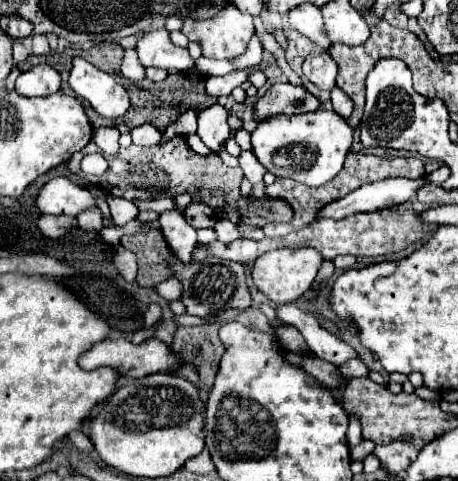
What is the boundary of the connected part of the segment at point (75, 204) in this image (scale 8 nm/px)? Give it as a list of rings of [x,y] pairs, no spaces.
[[[60,176],[50,180],[36,198],[36,206],[44,214],[68,214],[76,216],[80,210],[94,206],[88,188],[74,184],[72,180]]]

